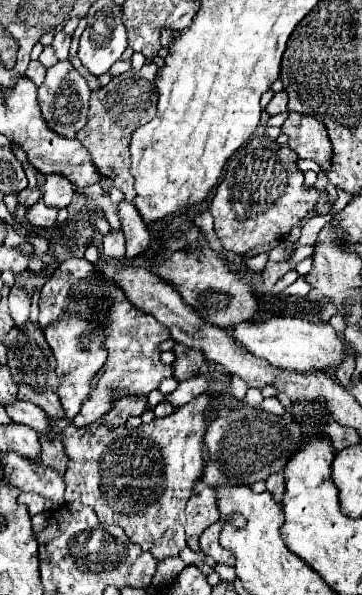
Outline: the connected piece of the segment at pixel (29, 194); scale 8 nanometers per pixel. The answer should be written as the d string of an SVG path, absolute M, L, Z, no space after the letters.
M26 188L18 194L18 204L22 204L24 208L30 208L36 200L40 200L40 190L38 188Z

